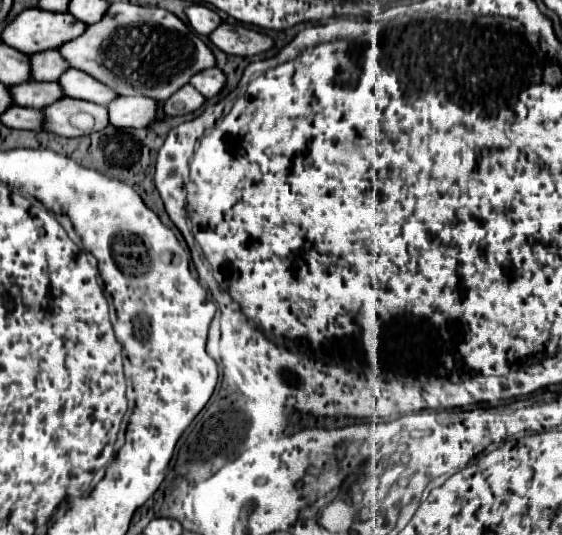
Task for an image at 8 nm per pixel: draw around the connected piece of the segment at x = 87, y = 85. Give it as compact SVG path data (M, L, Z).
M75 68L65 70L65 74L61 74L57 84L61 86L65 96L95 102L95 104L107 104L117 96L111 88L103 86L101 82L97 82L89 74L81 72L81 70L75 70Z

